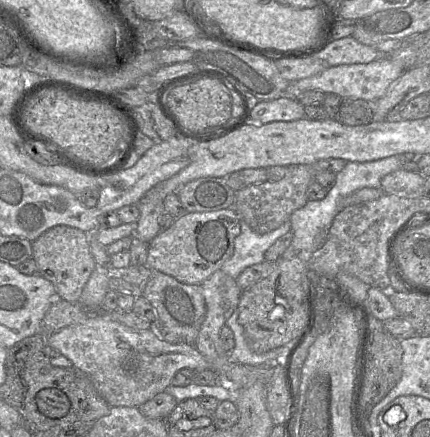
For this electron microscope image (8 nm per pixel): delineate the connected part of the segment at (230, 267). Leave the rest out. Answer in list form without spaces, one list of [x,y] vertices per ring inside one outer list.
[[[241,221],[240,228],[240,234],[234,243],[234,253],[221,268],[235,279],[247,267],[264,262],[268,248],[291,230],[290,222],[266,234],[254,232],[245,222]]]

